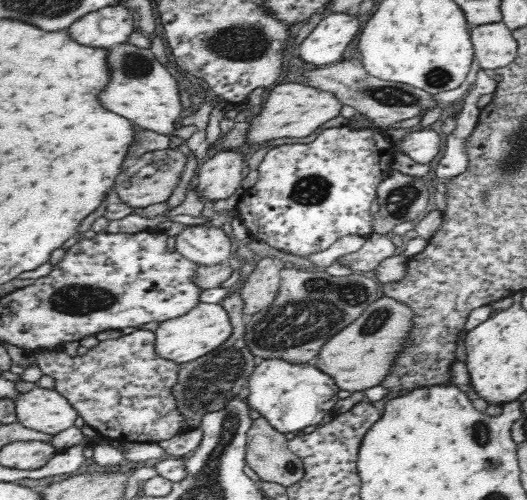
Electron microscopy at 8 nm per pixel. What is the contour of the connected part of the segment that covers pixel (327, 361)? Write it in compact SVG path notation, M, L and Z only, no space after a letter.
M383 296L369 304L347 328L332 336L311 364L333 378L337 387L351 394L381 385L391 372L396 356L402 351L412 324L413 311L406 304Z

